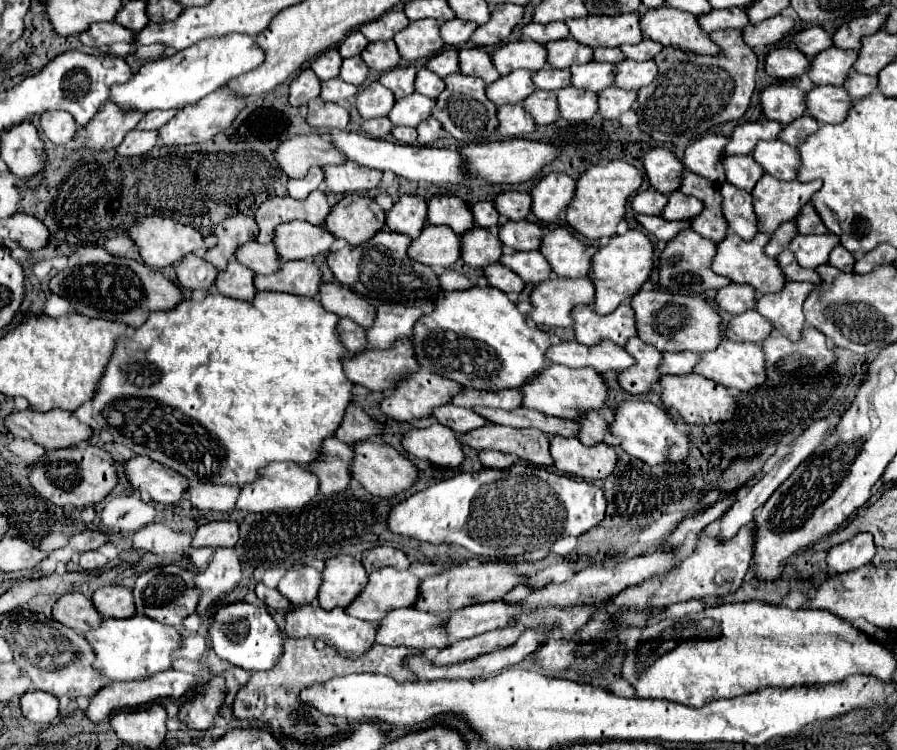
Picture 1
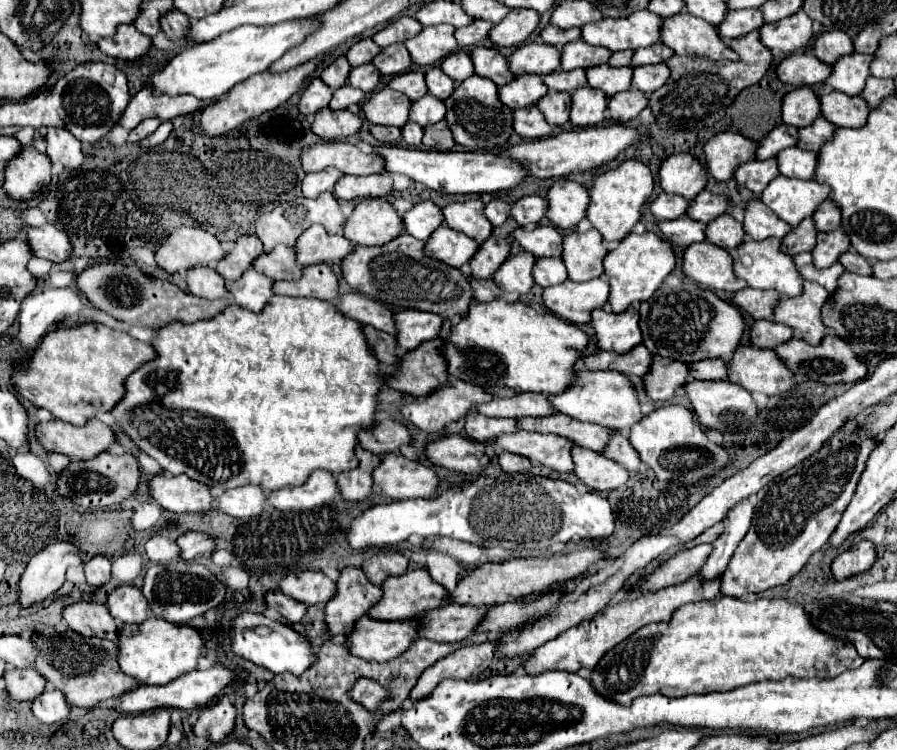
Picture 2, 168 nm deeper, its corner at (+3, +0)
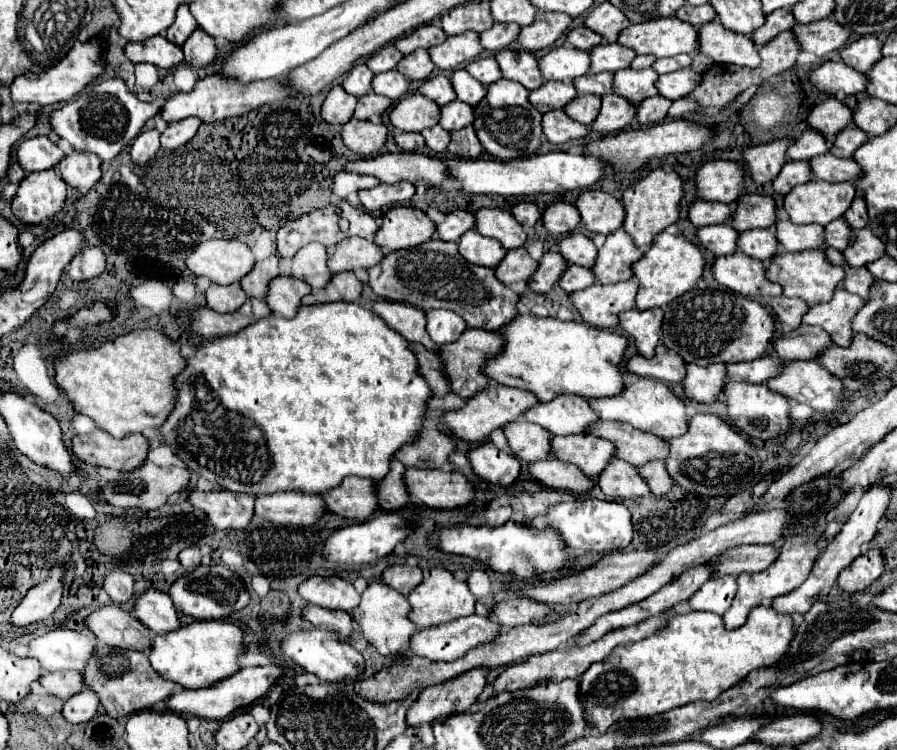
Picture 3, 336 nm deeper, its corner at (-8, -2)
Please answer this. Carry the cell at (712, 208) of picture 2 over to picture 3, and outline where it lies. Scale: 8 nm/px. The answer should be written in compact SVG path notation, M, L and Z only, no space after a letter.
M741 195L737 205L737 217L733 217L731 225L739 233L749 229L767 229L777 221L777 207L771 195Z

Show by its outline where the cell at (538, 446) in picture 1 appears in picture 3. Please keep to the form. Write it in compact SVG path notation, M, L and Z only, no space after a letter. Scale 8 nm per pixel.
M595 435L553 437L553 457L577 465L589 477L599 477L615 459L615 445Z

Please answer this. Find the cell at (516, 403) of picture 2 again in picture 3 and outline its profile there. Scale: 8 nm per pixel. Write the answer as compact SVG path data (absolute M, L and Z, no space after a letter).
M561 395L535 405L523 419L541 425L551 435L581 435L599 421L599 415L591 409L589 399L581 395Z

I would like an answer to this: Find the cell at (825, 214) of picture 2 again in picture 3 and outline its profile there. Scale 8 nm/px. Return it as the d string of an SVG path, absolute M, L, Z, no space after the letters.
M857 191L857 197L853 199L849 213L845 213L845 219L849 221L849 225L853 225L853 229L863 229L867 225L867 221L869 221L867 205L865 205L865 197L861 191Z

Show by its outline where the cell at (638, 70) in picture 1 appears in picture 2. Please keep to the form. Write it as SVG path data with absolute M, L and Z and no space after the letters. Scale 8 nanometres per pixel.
M666 63L634 67L632 87L638 91L650 93L650 91L656 91L658 87L662 87L662 83L666 83L668 77L670 77L670 69L666 67Z

